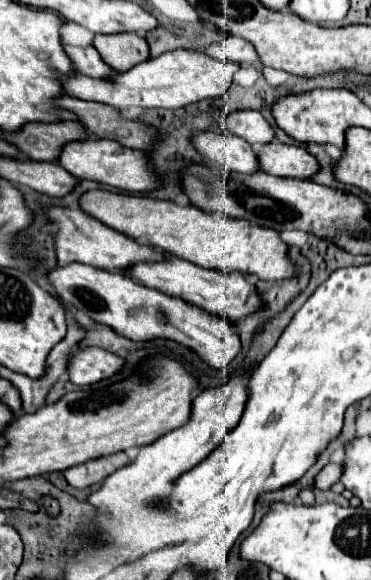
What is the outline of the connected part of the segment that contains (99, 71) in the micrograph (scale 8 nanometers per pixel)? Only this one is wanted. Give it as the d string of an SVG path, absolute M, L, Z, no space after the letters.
M65 45L65 51L67 55L71 57L75 69L83 75L89 75L93 79L111 79L115 77L119 71L111 69L107 63L103 63L103 59L99 57L97 49L95 47L71 47L71 45Z

